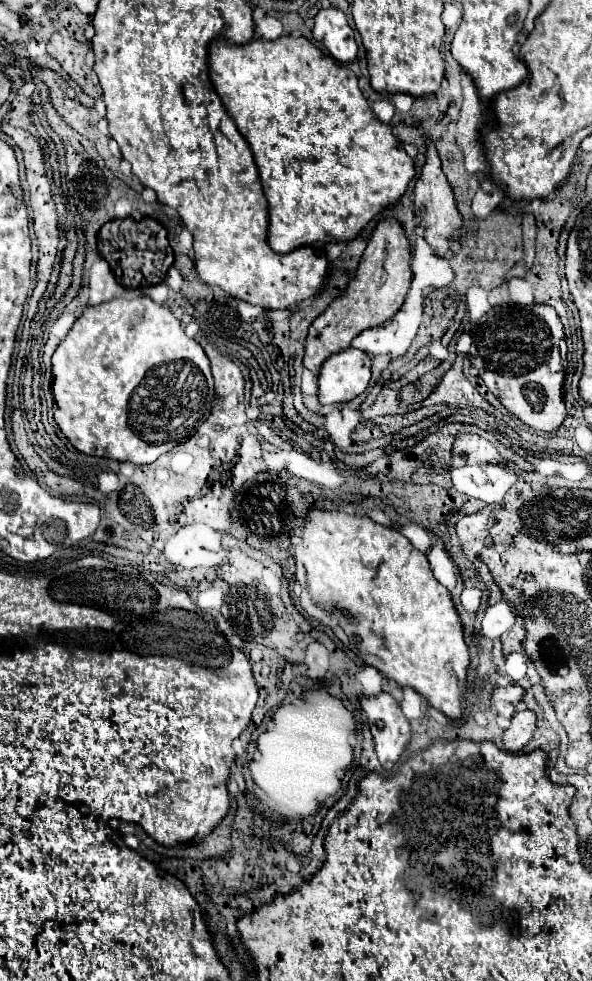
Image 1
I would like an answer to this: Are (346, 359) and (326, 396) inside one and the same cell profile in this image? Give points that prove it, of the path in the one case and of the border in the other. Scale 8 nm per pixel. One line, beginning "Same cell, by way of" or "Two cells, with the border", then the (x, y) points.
Same cell, by way of (349, 371), (337, 389)

